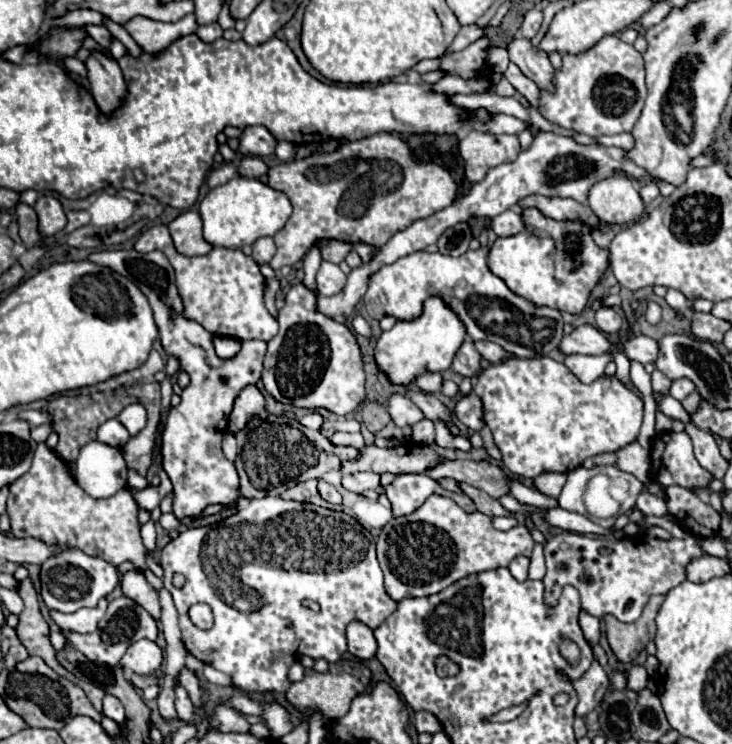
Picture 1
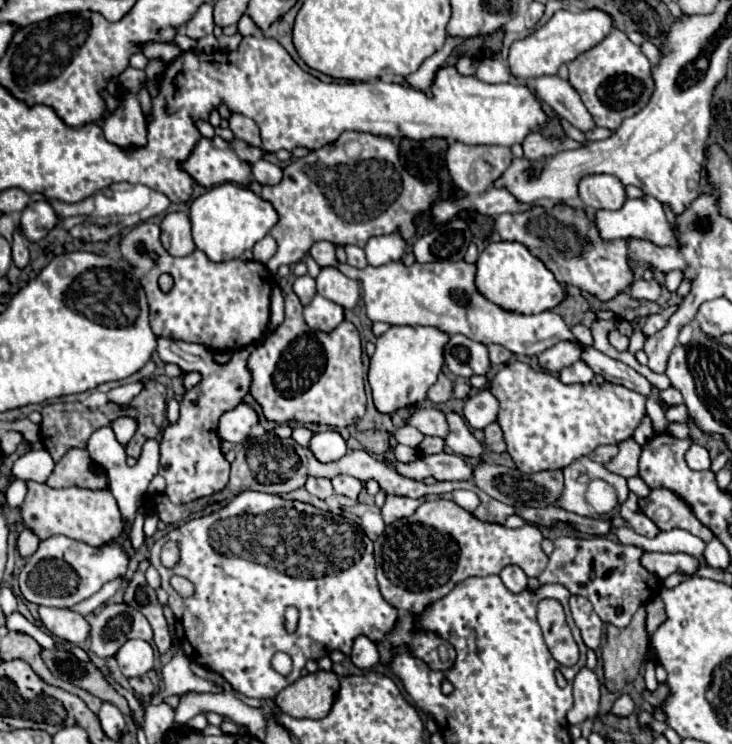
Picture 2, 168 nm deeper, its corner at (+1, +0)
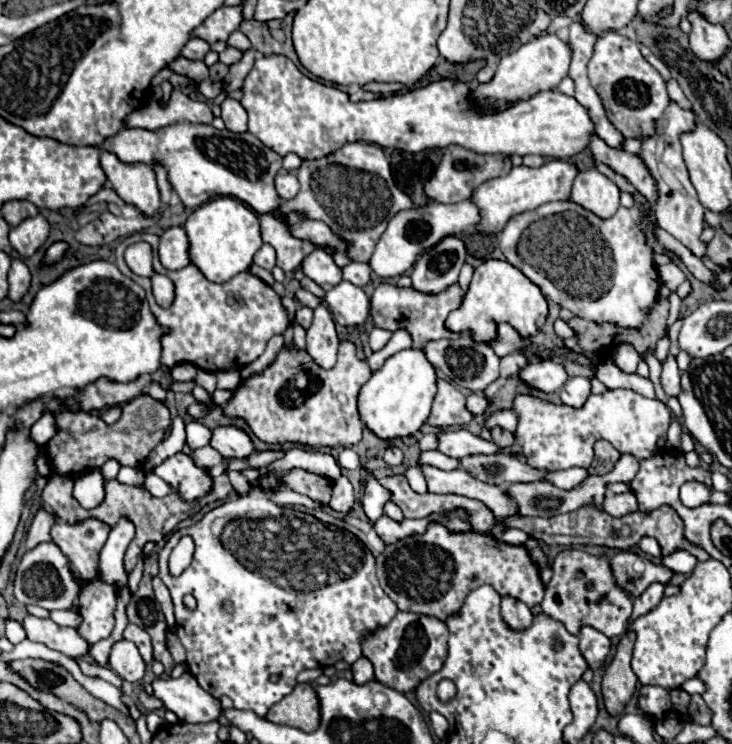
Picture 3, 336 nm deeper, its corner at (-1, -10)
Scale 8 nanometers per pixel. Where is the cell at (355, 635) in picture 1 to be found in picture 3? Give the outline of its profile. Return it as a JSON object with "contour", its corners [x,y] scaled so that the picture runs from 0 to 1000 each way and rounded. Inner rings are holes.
{"contour":[[[489,884],[484,892],[481,892],[481,903],[484,903],[484,917],[486,919],[500,919],[505,914],[511,914],[511,895],[503,884]]]}

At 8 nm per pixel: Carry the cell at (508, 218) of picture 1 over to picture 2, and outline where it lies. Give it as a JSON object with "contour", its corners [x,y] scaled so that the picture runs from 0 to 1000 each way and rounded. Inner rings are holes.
{"contour":[[[770,272],[757,277],[730,274],[716,288],[683,288],[675,304],[686,323],[710,325],[724,336],[727,344],[738,347],[768,384],[787,384],[795,392],[814,398],[820,406],[831,406],[858,390],[866,376],[866,366],[858,352],[861,320],[836,325],[820,320],[811,290],[814,282],[809,280],[779,277]]]}

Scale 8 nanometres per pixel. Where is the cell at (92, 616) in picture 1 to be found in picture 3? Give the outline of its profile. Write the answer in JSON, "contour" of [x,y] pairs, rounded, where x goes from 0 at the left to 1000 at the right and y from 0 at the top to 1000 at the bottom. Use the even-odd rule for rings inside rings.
{"contour":[[[36,828],[30,836],[36,852],[46,863],[57,863],[71,874],[79,874],[96,884],[109,884],[120,876],[120,863],[101,847],[101,844],[87,844],[71,836],[68,831],[49,831],[49,828]]]}

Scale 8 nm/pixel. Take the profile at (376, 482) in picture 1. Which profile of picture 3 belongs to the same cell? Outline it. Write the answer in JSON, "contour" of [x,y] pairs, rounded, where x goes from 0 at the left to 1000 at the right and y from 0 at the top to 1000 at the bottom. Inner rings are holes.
{"contour":[[[464,640],[464,642],[456,648],[456,653],[454,653],[454,672],[451,672],[448,680],[451,680],[454,685],[459,685],[459,688],[473,691],[473,688],[478,688],[478,683],[484,680],[484,675],[486,675],[486,669],[484,669],[484,656],[481,656],[481,651],[475,648],[475,642]]]}

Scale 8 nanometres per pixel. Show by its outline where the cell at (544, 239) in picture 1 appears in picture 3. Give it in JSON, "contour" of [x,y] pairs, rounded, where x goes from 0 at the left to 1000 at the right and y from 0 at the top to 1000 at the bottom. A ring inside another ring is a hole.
{"contour":[[[667,347],[661,349],[658,358],[648,363],[648,374],[634,398],[631,414],[612,422],[609,438],[620,446],[639,446],[648,452],[648,457],[669,460],[675,454],[678,435],[683,433],[699,435],[710,446],[710,452],[724,454],[738,444],[746,425],[749,425],[749,406],[740,390],[697,352]]]}

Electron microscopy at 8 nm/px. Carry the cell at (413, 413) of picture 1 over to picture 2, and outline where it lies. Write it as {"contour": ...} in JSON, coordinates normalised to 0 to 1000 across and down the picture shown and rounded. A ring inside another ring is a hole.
{"contour":[[[566,548],[560,570],[571,575],[579,586],[601,586],[609,589],[615,575],[609,559],[596,548]]]}

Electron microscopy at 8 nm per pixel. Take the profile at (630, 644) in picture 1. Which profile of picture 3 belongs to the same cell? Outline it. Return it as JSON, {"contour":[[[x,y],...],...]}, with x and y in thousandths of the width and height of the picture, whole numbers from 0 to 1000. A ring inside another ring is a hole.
{"contour":[[[866,847],[855,849],[855,855],[850,855],[842,868],[836,890],[825,901],[822,933],[825,933],[825,949],[833,962],[847,962],[852,957],[852,949],[869,930],[872,911],[861,898],[866,863],[869,863],[869,849]]]}

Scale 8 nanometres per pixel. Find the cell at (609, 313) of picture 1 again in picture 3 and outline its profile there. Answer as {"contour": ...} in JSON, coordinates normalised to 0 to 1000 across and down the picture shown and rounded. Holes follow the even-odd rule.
{"contour":[[[844,462],[844,468],[839,468],[836,473],[839,489],[852,497],[852,500],[869,500],[869,492],[874,487],[874,476],[866,470],[863,462]]]}

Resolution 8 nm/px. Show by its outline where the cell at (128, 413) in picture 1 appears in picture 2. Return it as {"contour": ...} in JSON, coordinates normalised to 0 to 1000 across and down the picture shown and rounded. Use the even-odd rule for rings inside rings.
{"contour":[[[161,562],[153,567],[153,578],[158,583],[158,591],[172,599],[175,591],[183,586],[186,581],[186,565],[183,562]]]}

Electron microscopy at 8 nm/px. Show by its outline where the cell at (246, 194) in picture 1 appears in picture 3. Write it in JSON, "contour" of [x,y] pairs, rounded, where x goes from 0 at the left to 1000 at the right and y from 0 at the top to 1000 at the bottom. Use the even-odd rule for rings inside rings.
{"contour":[[[317,263],[292,266],[268,280],[251,301],[260,320],[260,349],[287,379],[309,379],[344,355],[344,344],[358,331],[355,298],[347,282]]]}

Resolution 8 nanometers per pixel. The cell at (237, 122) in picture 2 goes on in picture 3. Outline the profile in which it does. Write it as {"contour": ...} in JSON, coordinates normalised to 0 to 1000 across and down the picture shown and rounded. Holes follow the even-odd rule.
{"contour":[[[309,132],[303,137],[303,161],[314,177],[336,177],[339,175],[339,156],[328,137]]]}

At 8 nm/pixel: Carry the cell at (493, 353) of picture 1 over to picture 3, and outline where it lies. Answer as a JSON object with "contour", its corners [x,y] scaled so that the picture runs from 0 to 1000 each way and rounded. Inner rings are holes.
{"contour":[[[689,478],[683,484],[683,505],[686,508],[694,508],[694,505],[710,500],[710,495],[716,489],[719,489],[719,481],[713,481],[713,478]]]}

